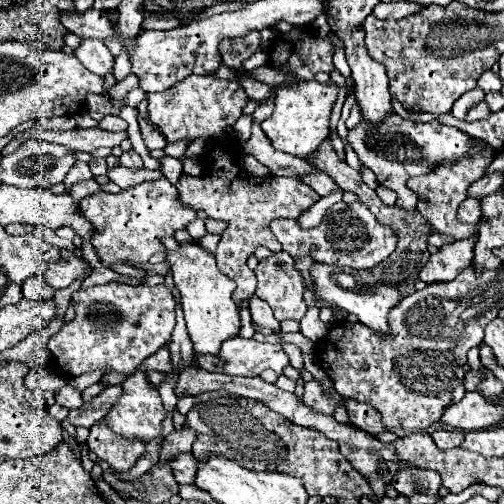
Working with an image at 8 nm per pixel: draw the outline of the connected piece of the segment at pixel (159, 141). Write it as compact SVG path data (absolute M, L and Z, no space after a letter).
M139 114L137 120L139 120L139 126L141 126L141 136L143 136L143 140L145 140L145 146L147 146L149 150L165 148L165 146L167 146L167 140L155 130L155 126L151 124L151 120L149 120L147 114Z

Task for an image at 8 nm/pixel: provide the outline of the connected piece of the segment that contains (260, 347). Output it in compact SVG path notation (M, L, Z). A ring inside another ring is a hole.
M235 336L223 342L217 356L199 356L197 364L209 372L223 372L231 376L259 376L263 370L275 370L281 374L289 364L289 358L279 344ZM219 360L223 362L221 368Z

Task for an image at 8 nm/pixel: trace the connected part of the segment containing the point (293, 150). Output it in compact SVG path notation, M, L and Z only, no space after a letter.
M309 80L301 84L291 84L289 88L277 88L275 110L265 122L261 122L273 148L299 158L305 158L311 152L315 152L317 146L329 136L329 116L337 100L337 94L339 88L331 80L327 84Z

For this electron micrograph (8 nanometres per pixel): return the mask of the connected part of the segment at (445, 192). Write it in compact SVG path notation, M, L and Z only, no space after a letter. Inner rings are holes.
M473 148L473 152L469 152L469 156L463 156L461 160L455 162L447 162L439 164L435 168L435 172L429 172L425 176L415 176L409 178L409 190L417 192L417 210L429 220L429 224L433 226L435 232L445 234L445 236L453 236L455 240L461 238L471 238L477 234L477 226L475 224L463 224L457 220L457 206L467 198L467 190L473 182L481 180L481 176L485 176L487 166L493 162L495 152L493 148Z

